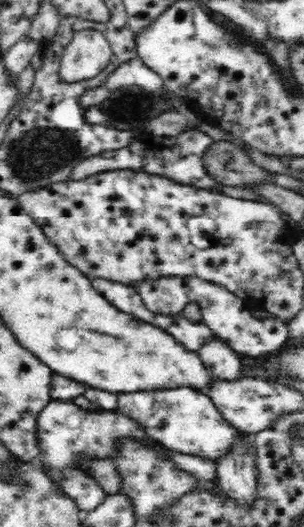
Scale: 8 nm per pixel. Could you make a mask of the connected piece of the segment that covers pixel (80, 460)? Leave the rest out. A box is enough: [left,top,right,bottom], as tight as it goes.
[34,399,217,497]

